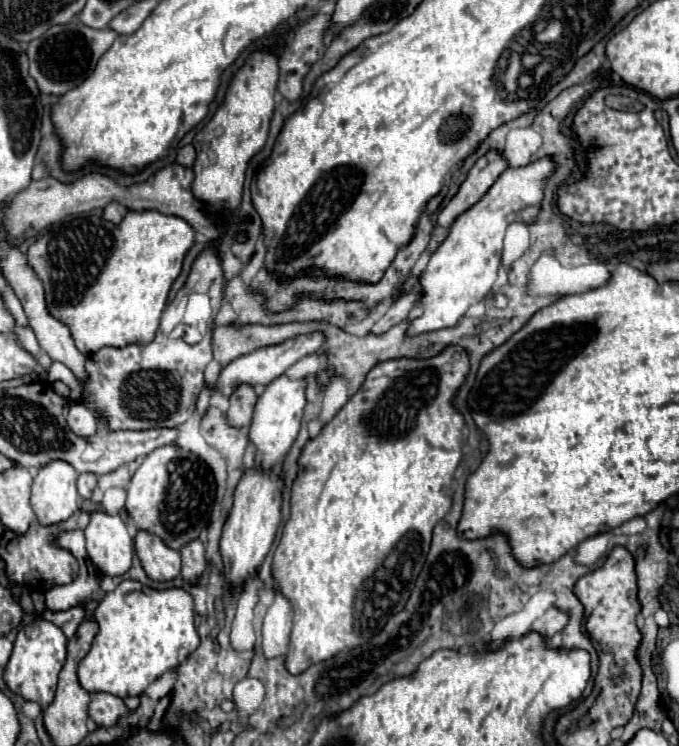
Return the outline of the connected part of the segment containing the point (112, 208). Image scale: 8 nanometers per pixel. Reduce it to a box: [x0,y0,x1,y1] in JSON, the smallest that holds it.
[104,203,128,223]

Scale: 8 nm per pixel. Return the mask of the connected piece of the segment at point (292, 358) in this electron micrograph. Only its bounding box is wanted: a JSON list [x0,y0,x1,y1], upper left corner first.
[214,331,324,395]

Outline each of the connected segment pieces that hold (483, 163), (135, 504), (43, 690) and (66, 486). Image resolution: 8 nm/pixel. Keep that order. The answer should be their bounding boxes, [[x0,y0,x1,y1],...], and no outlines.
[[438,149,508,233],[126,445,216,551],[4,619,66,709],[30,461,78,525]]

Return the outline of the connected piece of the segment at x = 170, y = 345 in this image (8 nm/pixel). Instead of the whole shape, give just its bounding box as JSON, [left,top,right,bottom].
[86,301,212,431]

